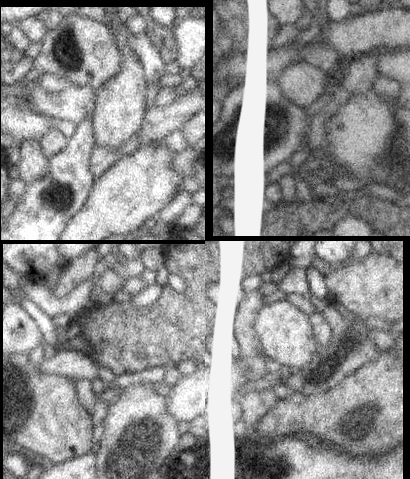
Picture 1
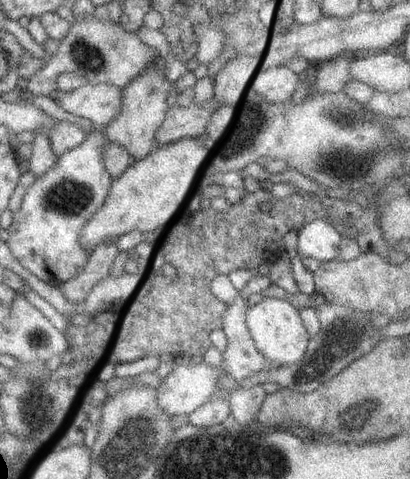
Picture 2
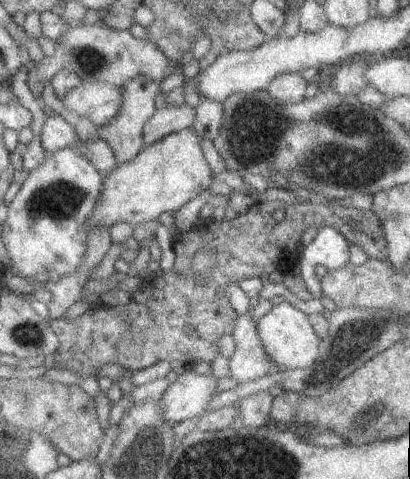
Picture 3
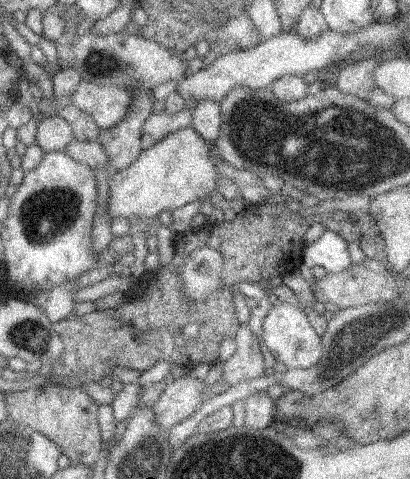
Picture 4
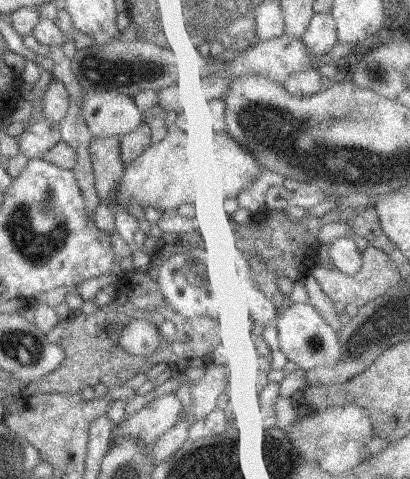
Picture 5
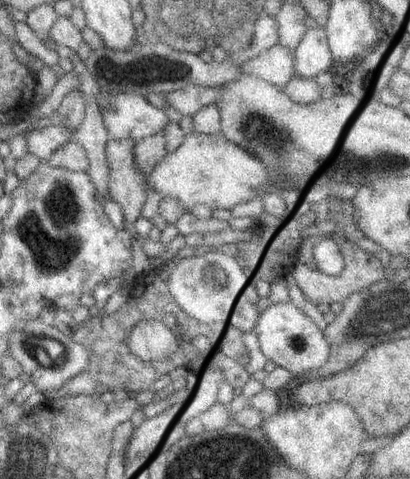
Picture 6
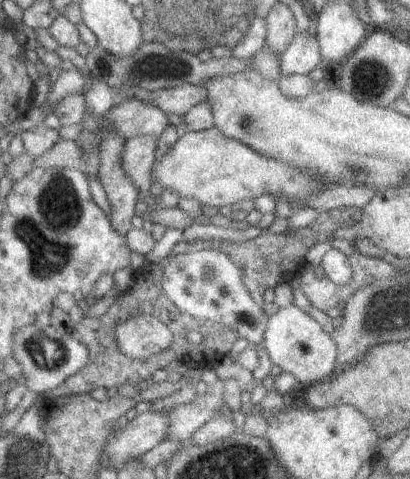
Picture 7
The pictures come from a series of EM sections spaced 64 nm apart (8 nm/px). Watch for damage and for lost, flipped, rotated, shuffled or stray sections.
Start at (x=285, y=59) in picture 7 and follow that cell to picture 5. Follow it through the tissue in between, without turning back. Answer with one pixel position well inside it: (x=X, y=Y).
(x=320, y=35)

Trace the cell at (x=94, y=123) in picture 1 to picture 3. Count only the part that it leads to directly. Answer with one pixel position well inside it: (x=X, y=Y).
(x=124, y=134)

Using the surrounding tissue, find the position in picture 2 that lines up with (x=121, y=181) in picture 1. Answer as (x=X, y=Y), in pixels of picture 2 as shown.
(x=144, y=179)

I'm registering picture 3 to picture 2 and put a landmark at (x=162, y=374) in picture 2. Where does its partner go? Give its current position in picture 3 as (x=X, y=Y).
(x=172, y=379)

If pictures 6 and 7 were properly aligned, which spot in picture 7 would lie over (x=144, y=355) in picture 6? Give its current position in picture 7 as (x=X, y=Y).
(x=138, y=351)

